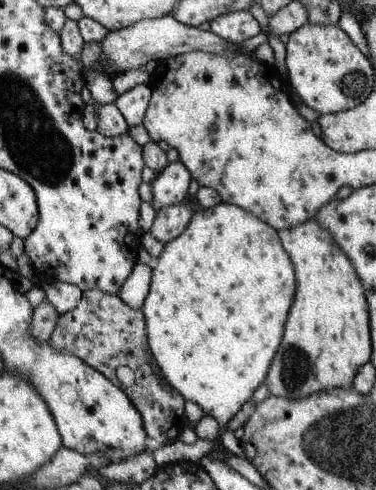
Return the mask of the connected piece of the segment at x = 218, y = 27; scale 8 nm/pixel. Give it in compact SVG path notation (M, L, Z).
M235 11L216 16L210 23L210 31L227 42L240 45L260 31L249 11Z

